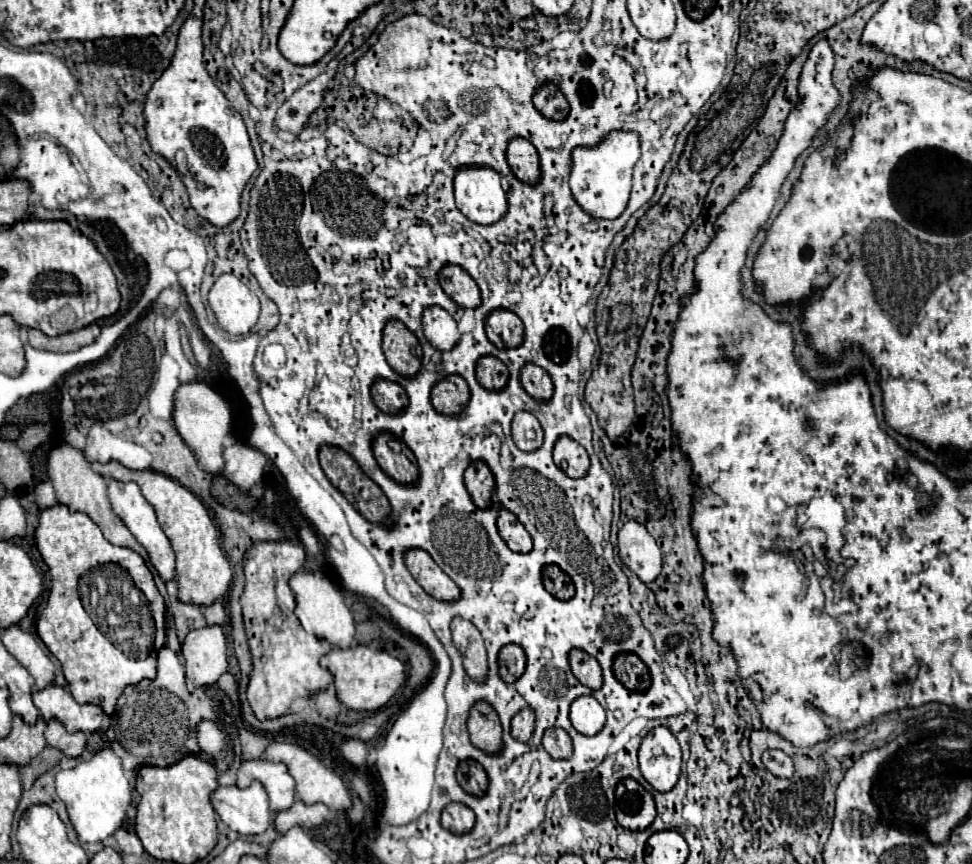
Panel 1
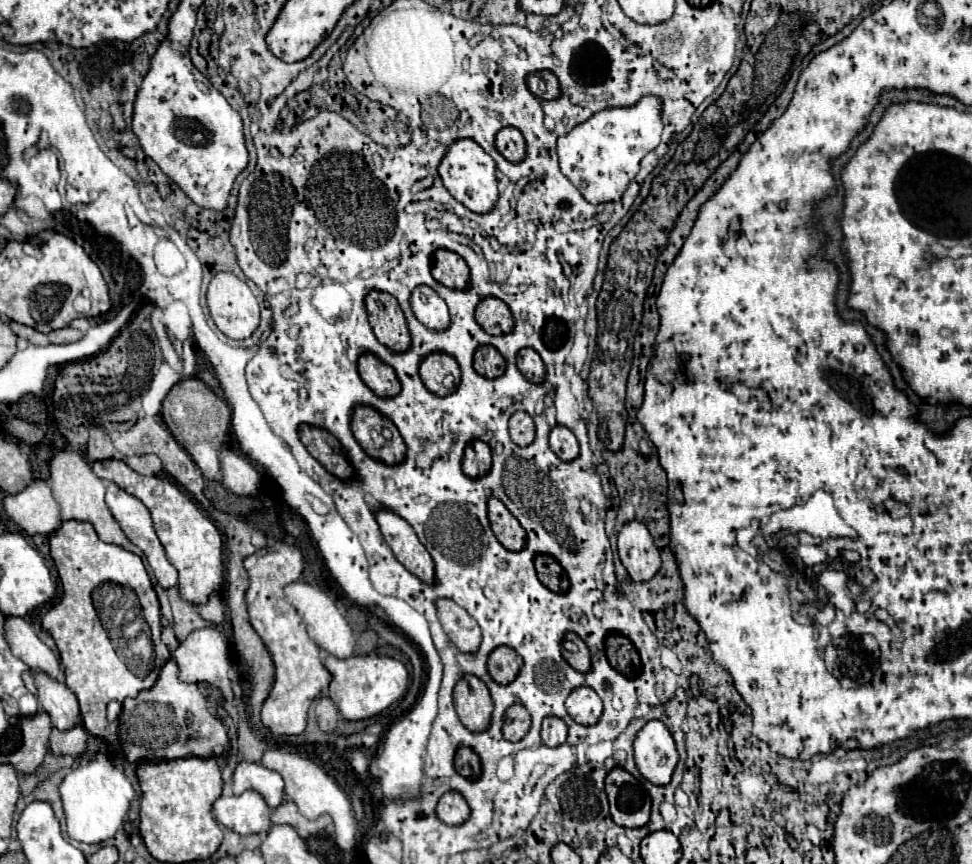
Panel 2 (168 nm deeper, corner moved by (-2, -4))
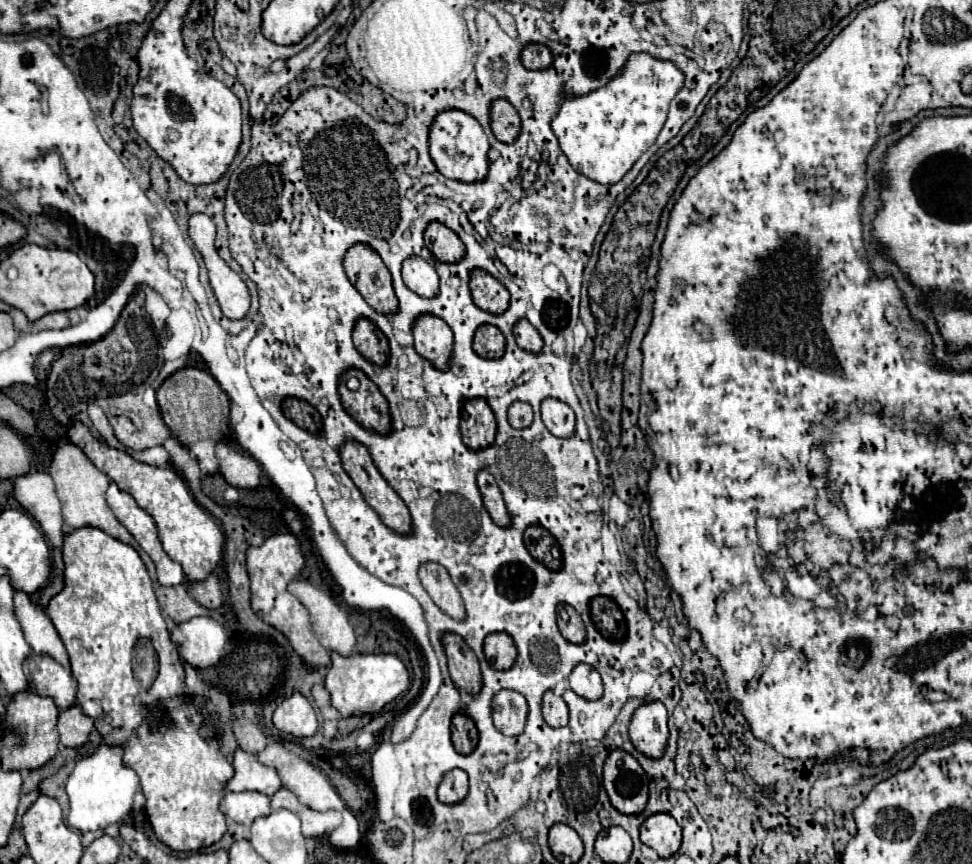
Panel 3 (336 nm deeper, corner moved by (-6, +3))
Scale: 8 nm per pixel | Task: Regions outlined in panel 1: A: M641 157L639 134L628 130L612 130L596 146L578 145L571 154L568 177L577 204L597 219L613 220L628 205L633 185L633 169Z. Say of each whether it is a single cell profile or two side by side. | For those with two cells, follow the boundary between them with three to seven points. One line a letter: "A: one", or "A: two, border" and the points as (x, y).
A: one

